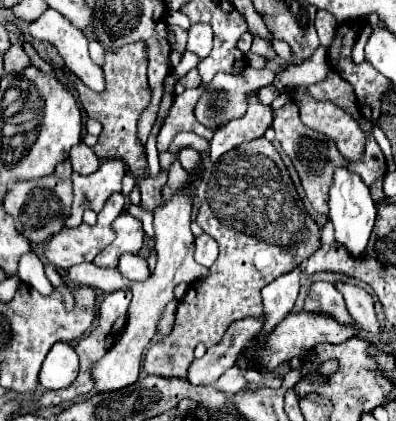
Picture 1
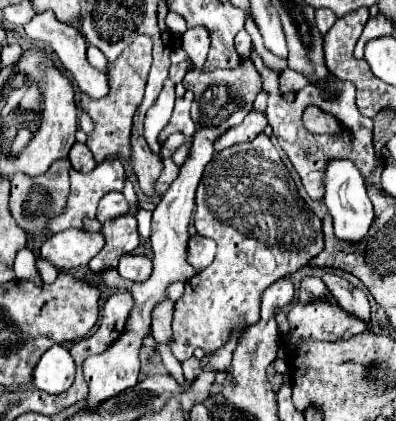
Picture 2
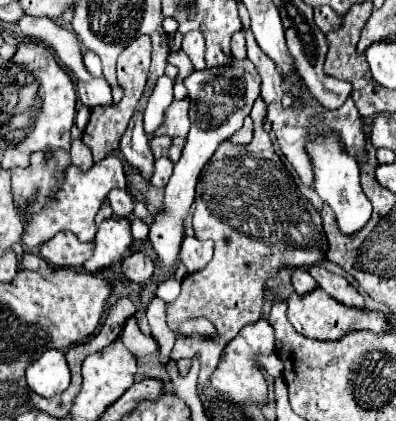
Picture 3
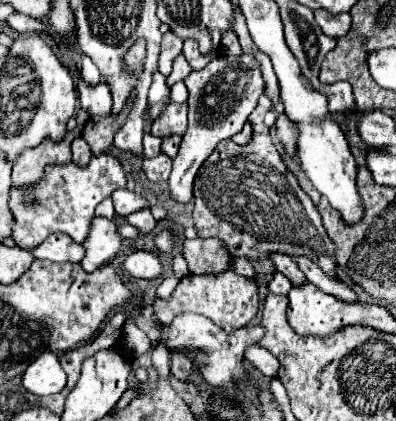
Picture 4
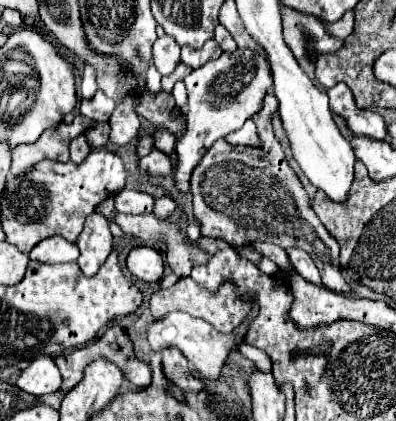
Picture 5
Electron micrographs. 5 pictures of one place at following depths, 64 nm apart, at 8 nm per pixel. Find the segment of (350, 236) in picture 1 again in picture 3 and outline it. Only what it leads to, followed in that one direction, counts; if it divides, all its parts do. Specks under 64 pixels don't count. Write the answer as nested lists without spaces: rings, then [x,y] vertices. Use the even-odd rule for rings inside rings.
[[[334,134],[318,136],[316,140],[308,142],[306,150],[314,164],[314,176],[316,176],[314,190],[334,210],[340,232],[344,232],[346,236],[356,234],[360,228],[364,228],[364,224],[368,224],[368,220],[372,216],[372,204],[360,186],[360,168],[358,168],[356,160],[342,152],[340,138]]]

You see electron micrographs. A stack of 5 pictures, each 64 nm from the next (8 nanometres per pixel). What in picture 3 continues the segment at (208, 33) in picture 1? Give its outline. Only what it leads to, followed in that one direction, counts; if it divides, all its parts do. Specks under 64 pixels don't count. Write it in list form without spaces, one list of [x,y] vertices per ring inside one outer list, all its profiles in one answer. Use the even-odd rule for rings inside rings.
[[[188,32],[182,40],[182,50],[190,56],[196,70],[204,70],[204,34],[202,32]]]

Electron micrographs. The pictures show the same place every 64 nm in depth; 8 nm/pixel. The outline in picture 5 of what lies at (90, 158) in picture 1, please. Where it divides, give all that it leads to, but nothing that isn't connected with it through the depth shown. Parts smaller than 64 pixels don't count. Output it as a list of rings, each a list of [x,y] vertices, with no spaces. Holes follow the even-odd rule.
[[[80,134],[78,138],[74,138],[74,140],[70,142],[70,160],[72,160],[72,162],[76,162],[76,164],[84,162],[86,156],[88,156],[88,152],[90,152],[90,146],[88,146],[84,134]]]

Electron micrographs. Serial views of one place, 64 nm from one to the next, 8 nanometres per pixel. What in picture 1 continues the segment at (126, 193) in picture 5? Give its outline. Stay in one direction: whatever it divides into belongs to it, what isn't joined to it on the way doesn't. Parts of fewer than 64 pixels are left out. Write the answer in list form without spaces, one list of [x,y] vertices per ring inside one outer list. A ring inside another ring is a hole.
[[[114,194],[106,200],[104,208],[98,212],[98,222],[96,226],[88,226],[88,224],[80,224],[78,228],[64,228],[62,232],[58,232],[56,236],[50,238],[50,242],[44,246],[46,250],[46,258],[52,266],[56,268],[70,268],[82,262],[92,262],[108,244],[112,244],[114,240],[114,232],[112,232],[112,222],[116,220],[116,216],[120,216],[124,212],[124,196],[122,194]]]

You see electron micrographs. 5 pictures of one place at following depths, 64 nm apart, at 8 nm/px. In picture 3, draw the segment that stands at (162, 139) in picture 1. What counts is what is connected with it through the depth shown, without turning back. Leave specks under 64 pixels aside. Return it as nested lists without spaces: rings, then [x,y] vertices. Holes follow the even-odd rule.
[[[178,100],[172,102],[172,106],[166,110],[166,120],[164,124],[154,132],[156,136],[188,136],[188,128],[190,128],[190,118],[188,118],[188,108],[190,108],[190,100]]]

